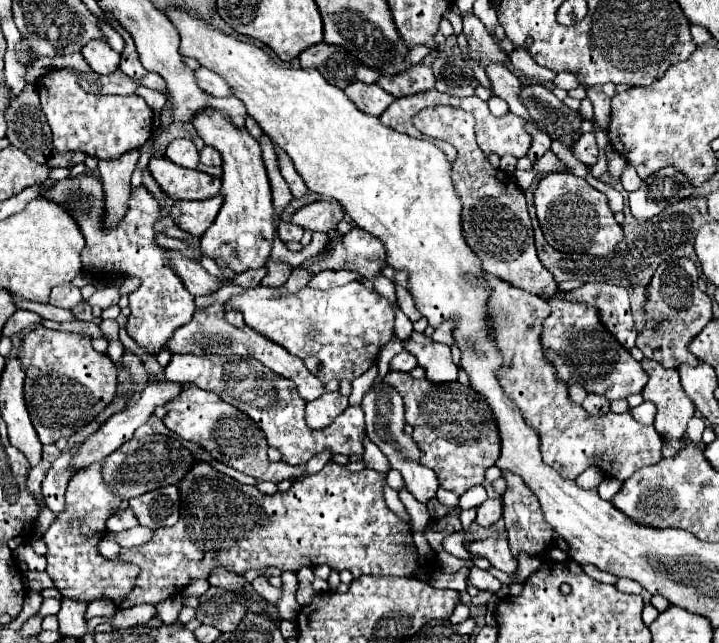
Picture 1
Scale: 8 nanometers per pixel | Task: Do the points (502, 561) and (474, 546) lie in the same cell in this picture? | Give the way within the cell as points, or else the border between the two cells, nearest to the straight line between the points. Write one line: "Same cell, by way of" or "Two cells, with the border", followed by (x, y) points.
Same cell, by way of (490, 551)

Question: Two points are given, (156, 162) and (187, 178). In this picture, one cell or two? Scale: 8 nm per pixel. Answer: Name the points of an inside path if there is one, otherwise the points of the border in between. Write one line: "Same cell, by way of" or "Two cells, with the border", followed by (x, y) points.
Same cell, by way of (185, 182)

